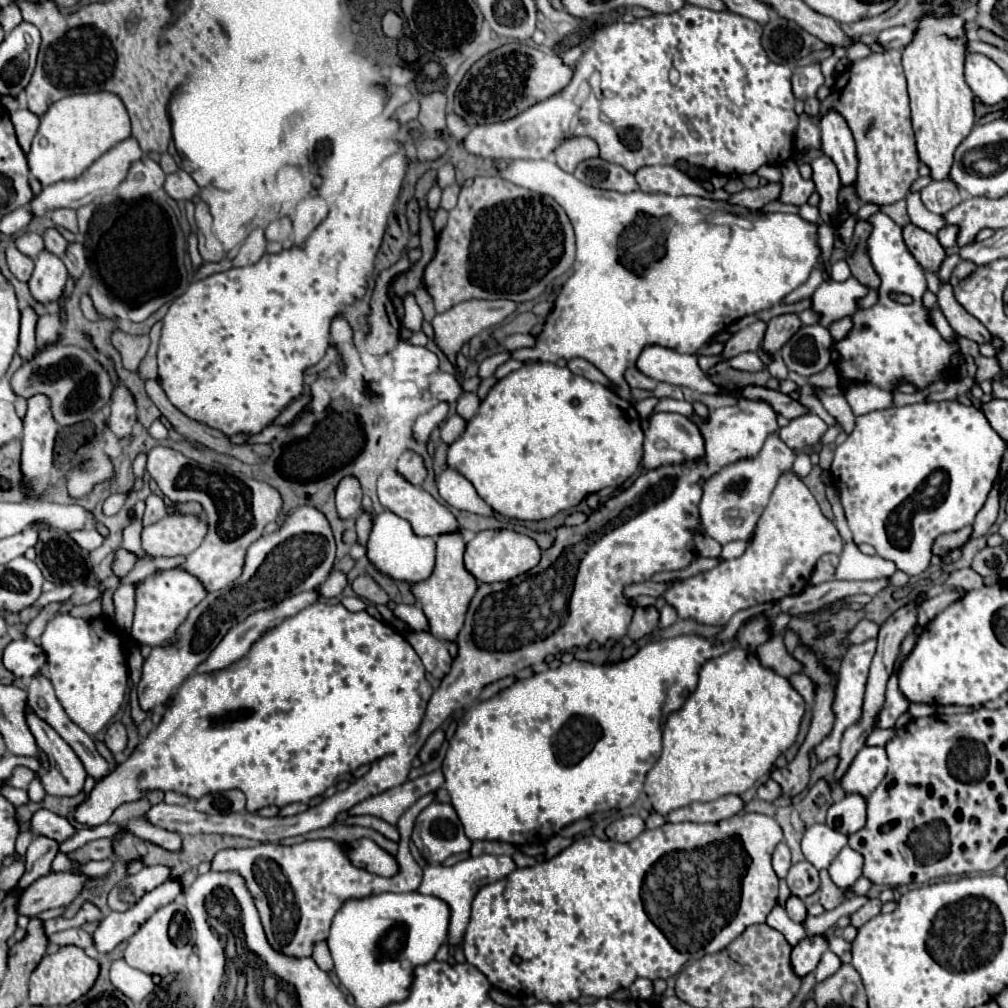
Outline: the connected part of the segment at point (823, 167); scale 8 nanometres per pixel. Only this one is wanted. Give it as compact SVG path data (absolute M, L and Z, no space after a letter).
M818 156L816 160L810 162L812 166L812 182L816 184L816 192L820 194L820 218L834 226L836 222L836 212L838 212L838 190L840 190L840 178L834 162L828 156Z

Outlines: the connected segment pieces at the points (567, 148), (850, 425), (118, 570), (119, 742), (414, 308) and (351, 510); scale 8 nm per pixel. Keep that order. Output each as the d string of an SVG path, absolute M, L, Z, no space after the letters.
M576 138L576 140L566 140L564 144L560 144L560 148L556 148L554 158L556 164L564 170L564 172L574 172L576 166L582 160L588 158L596 158L598 156L598 148L594 140L588 138Z
M818 392L818 396L820 396L824 408L828 410L828 414L832 414L838 420L838 424L842 426L842 430L846 434L850 434L854 430L854 414L852 414L844 394L830 396L830 394L824 394L824 392Z
M118 548L118 550L116 550L116 560L114 560L114 574L124 578L124 576L132 570L132 566L134 566L136 560L138 560L138 558L136 558L134 554L130 554L130 552L124 550L124 548Z
M112 722L106 730L104 742L116 756L122 754L122 750L126 748L126 728L124 728L124 724L122 722Z
M406 294L406 296L404 296L404 308L406 308L406 314L404 314L402 324L404 324L408 330L418 332L418 330L420 330L420 324L422 324L422 310L420 310L420 306L416 304L414 294Z
M346 476L336 488L336 508L342 520L348 520L360 512L362 490L356 478Z

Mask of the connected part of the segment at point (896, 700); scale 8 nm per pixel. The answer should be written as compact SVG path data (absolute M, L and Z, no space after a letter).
M892 674L887 682L884 707L876 718L878 728L893 728L900 715L908 710L910 702L900 692L896 674Z

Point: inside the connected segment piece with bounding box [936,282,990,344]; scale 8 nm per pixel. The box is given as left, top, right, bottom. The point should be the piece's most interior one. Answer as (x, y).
(965, 324)

